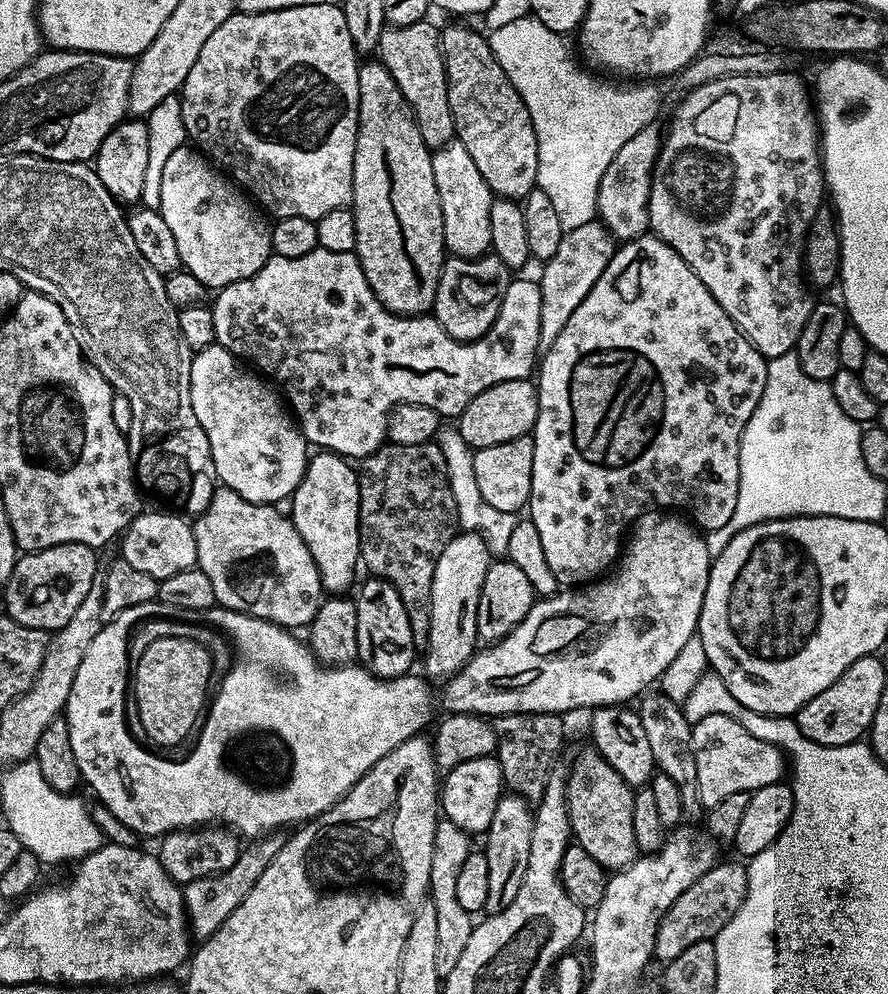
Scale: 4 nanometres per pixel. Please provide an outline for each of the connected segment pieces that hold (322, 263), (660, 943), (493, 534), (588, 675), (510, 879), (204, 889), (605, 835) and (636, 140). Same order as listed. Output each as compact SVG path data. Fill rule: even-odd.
M316 247L312 252L298 258L273 255L272 259L267 260L262 266L262 270L258 270L258 274L228 284L225 288L219 289L215 296L210 307L214 318L216 343L222 345L231 356L237 357L241 361L247 362L253 369L259 370L265 377L276 376L277 382L284 387L283 395L309 445L320 450L331 450L337 456L345 458L353 458L352 456L363 458L370 455L371 452L383 448L388 440L388 417L391 416L392 409L397 408L399 404L421 404L430 406L434 411L440 413L441 417L459 417L460 412L466 410L466 406L470 406L470 402L474 402L474 398L478 398L478 394L482 394L482 390L490 390L490 386L494 386L498 382L529 379L537 367L538 357L542 352L540 347L540 327L542 326L540 285L519 278L509 279L508 289L502 298L502 306L498 310L498 318L494 318L494 326L490 326L488 333L477 340L455 340L450 334L446 334L446 330L442 330L442 326L432 314L398 316L395 312L391 312L374 294L370 282L366 282L366 274L362 270L360 259L356 257L355 252L335 252Z
M717 863L705 876L698 878L686 894L682 894L670 906L670 910L660 919L656 931L655 959L667 962L678 958L686 946L694 946L694 942L712 940L726 926L726 922L742 906L744 895L748 890L748 869L741 864Z
M443 427L438 434L438 442L447 466L447 478L456 504L457 523L463 531L481 533L488 543L489 551L494 554L505 553L510 542L511 531L517 522L513 512L495 510L494 506L482 498L478 489L478 480L474 473L475 451L464 441L457 429ZM500 552L500 553L496 553Z
M668 510L641 512L615 571L583 590L560 590L555 596L537 599L505 640L481 647L464 669L447 681L447 711L474 712L485 718L534 712L569 714L575 708L620 706L631 696L639 697L679 658L688 639L697 635L712 561L707 539L683 515Z
M515 794L501 795L498 806L494 806L494 818L490 818L490 826L482 845L486 866L490 869L490 891L486 894L485 913L506 910L506 906L510 906L510 902L514 902L518 895L526 878L526 862L530 862L530 838L534 834L533 815L533 805Z
M268 834L263 838L253 839L249 843L252 845L237 855L230 870L221 872L218 876L207 876L183 885L184 911L188 918L189 931L195 939L198 937L198 940L203 942L213 936L222 926L222 922L226 922L226 918L230 918L230 914L238 910L242 898L246 898L246 894L254 890L254 882L262 878L262 870L266 870L266 866L270 866L278 850L282 850L284 841L285 837L280 834Z
M588 746L585 752L580 752L573 758L572 769L567 769L566 779L568 781L568 817L570 818L575 843L580 844L582 850L586 850L586 854L590 854L590 858L594 858L594 862L601 864L605 870L629 868L638 858L638 849L634 838L634 789L624 781L622 774L618 774L618 770L614 770L614 766L610 766L610 762L606 762L602 758L602 754L592 746Z
M655 123L647 124L618 154L614 154L614 162L606 166L606 174L602 176L596 210L598 219L617 241L636 240L649 231L648 203L652 189L652 171L656 168L656 160L660 157L662 132L656 129Z

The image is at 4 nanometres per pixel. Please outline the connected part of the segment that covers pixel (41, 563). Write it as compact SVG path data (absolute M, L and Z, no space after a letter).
M59 544L41 552L21 555L7 586L2 589L3 611L22 626L55 633L57 628L66 626L66 622L74 618L74 610L78 610L86 594L90 594L90 586L98 578L96 556L97 549L85 544Z

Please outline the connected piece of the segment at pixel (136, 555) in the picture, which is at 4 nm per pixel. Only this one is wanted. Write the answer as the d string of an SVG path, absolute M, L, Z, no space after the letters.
M171 510L159 511L141 511L139 516L135 516L128 523L119 541L119 544L121 543L119 555L126 562L130 562L130 566L150 574L150 578L162 581L170 578L170 574L178 574L187 568L197 567L196 534L193 525L183 515Z

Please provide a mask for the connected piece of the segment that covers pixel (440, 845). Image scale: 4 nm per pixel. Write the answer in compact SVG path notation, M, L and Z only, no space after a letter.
M441 819L434 834L434 854L430 858L430 882L428 890L430 903L434 906L434 914L438 914L438 974L441 978L454 970L462 950L466 950L466 942L470 942L470 934L474 927L473 917L462 906L458 906L458 872L466 862L470 851L469 833L462 831L454 822Z

